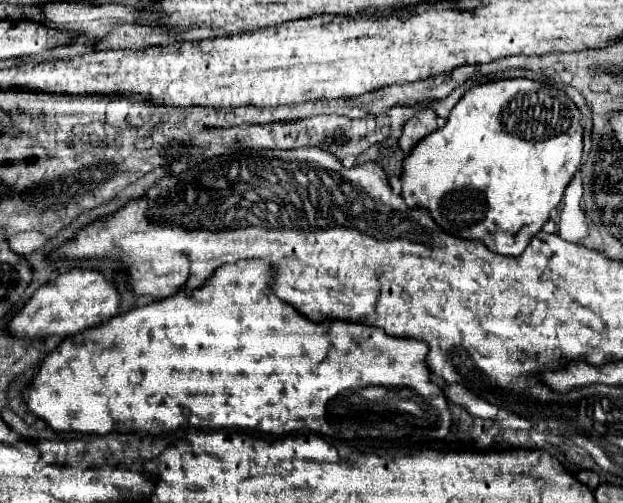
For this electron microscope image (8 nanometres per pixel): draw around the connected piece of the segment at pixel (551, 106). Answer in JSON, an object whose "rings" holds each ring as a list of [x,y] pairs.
{"rings":[[[505,79],[505,81],[491,81],[491,83],[483,83],[483,85],[475,85],[471,89],[465,91],[465,95],[459,99],[459,103],[451,109],[451,115],[447,117],[447,123],[443,129],[437,129],[431,137],[425,137],[413,151],[411,155],[405,157],[403,161],[403,191],[401,197],[405,199],[407,205],[411,207],[423,207],[429,209],[431,217],[435,219],[437,225],[441,225],[447,233],[455,235],[455,237],[463,237],[463,239],[475,239],[475,241],[483,241],[491,251],[495,253],[503,253],[503,255],[513,255],[517,257],[519,253],[523,253],[523,249],[527,247],[527,243],[531,241],[531,237],[535,233],[539,233],[543,229],[543,225],[549,221],[551,211],[559,207],[563,193],[567,189],[567,185],[571,183],[575,171],[581,165],[581,157],[583,157],[583,125],[581,125],[581,111],[577,109],[577,105],[557,87],[551,85],[541,85],[537,81],[531,79]]]}

